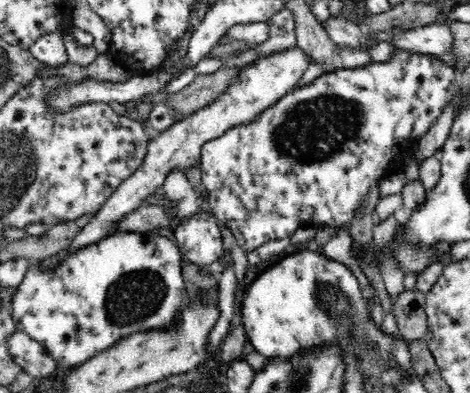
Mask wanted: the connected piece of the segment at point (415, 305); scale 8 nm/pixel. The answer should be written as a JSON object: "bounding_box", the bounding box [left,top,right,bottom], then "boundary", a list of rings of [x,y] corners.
{"bounding_box":[391,289,428,340],"boundary":[[[411,289],[401,292],[391,313],[396,319],[399,334],[405,340],[424,339],[428,331],[428,318],[425,313],[426,294]]]}

